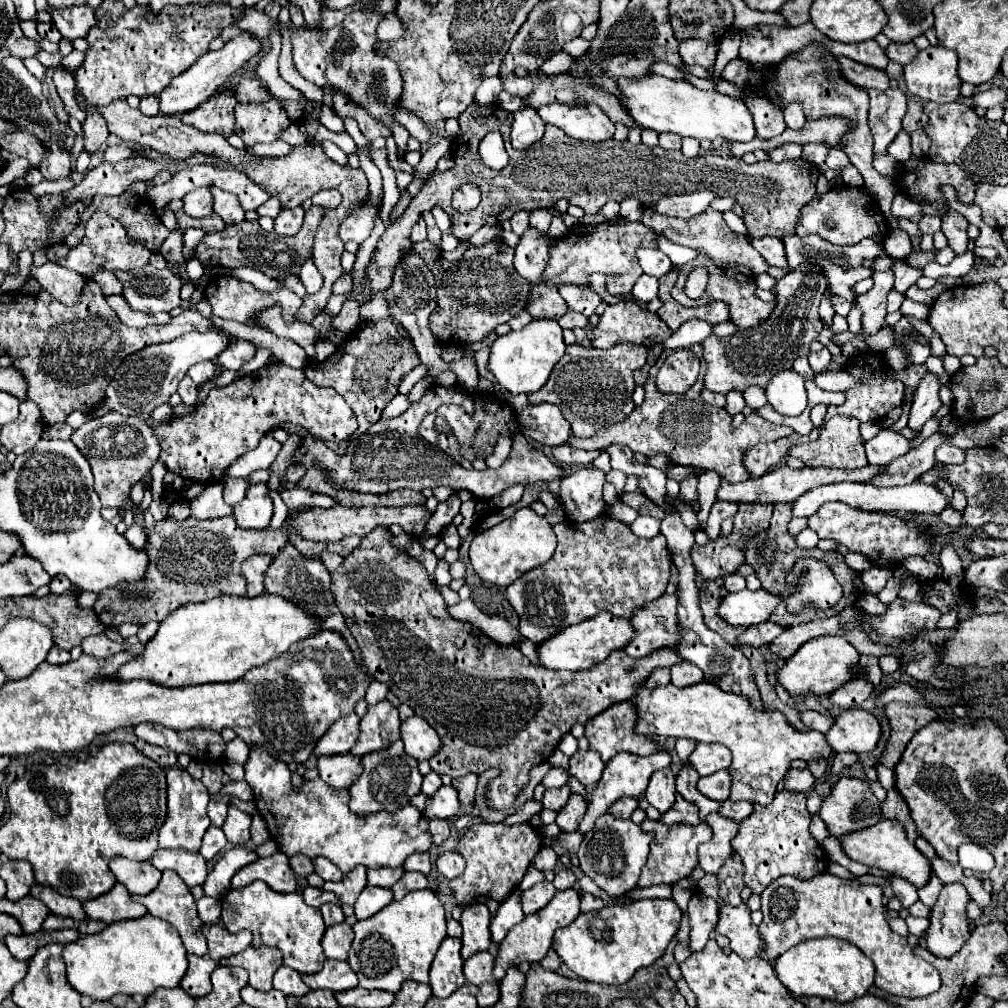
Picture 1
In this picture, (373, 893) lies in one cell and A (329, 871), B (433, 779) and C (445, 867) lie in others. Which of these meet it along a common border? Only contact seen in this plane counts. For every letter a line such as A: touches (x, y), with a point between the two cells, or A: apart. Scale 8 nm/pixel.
A: apart
B: apart
C: apart

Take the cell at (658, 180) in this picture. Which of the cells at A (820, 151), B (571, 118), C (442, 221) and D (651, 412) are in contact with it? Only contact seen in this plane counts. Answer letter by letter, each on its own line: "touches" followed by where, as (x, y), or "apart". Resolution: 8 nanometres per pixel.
A: touches (809, 161)
B: touches (575, 138)
C: touches (439, 207)
D: apart

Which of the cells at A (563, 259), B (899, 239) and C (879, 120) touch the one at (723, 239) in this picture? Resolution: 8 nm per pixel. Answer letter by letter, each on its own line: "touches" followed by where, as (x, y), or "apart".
A: touches (646, 227)
B: apart
C: apart

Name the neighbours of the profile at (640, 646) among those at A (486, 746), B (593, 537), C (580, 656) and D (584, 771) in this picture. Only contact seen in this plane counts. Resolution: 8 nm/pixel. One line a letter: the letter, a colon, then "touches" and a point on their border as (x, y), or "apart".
A: touches (649, 654)
B: touches (646, 604)
C: touches (635, 634)
D: apart

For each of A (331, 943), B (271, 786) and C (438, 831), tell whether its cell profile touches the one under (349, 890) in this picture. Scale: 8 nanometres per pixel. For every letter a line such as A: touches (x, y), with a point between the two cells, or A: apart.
A: apart
B: touches (356, 867)
C: apart

